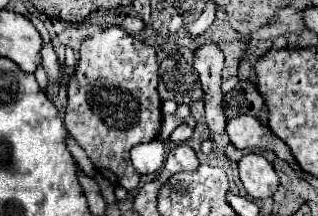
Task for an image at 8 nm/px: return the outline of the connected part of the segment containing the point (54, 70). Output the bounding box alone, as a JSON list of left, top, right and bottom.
[40,42,72,84]

